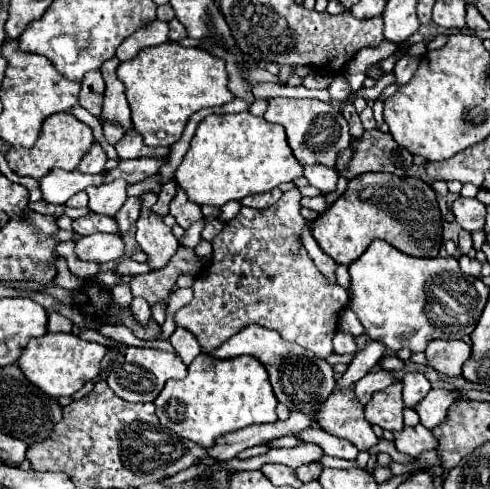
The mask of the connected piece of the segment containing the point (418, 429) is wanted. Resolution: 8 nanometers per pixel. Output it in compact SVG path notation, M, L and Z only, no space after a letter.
M421 424L415 426L415 428L409 428L405 426L401 432L395 432L393 434L395 440L395 448L407 456L421 456L423 452L429 452L429 450L437 450L437 440L433 438L431 430L423 428Z

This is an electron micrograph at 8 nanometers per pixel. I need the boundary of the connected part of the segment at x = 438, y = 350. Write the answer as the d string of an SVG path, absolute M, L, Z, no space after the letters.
M433 340L425 350L429 366L445 376L461 376L461 366L471 358L469 354L471 346L463 340Z

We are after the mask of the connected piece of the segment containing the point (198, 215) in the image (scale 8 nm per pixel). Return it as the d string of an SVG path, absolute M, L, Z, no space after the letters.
M177 186L177 194L171 200L171 214L175 216L175 220L181 228L189 228L193 222L203 218L201 206L195 206L195 202L191 202L187 198L187 194L183 192L181 186Z

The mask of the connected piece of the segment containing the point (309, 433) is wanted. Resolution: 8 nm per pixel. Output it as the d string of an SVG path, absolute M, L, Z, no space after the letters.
M307 428L303 430L297 438L301 438L303 442L311 442L311 444L317 444L323 448L325 454L329 456L335 456L335 458L345 458L345 460L355 460L355 456L359 454L359 450L343 440L343 438L337 438L337 436L331 436L323 430L313 430L313 428Z

